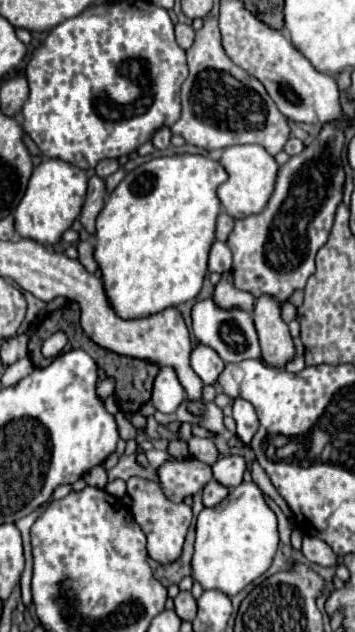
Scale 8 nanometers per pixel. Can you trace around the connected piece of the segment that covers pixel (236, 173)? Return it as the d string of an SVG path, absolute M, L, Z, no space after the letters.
M246 144L246 146L226 148L220 158L220 164L228 172L228 180L218 186L218 198L226 214L230 214L232 218L240 218L240 216L252 216L256 212L262 212L276 184L276 172L278 172L276 160L264 148L260 148L260 144Z

